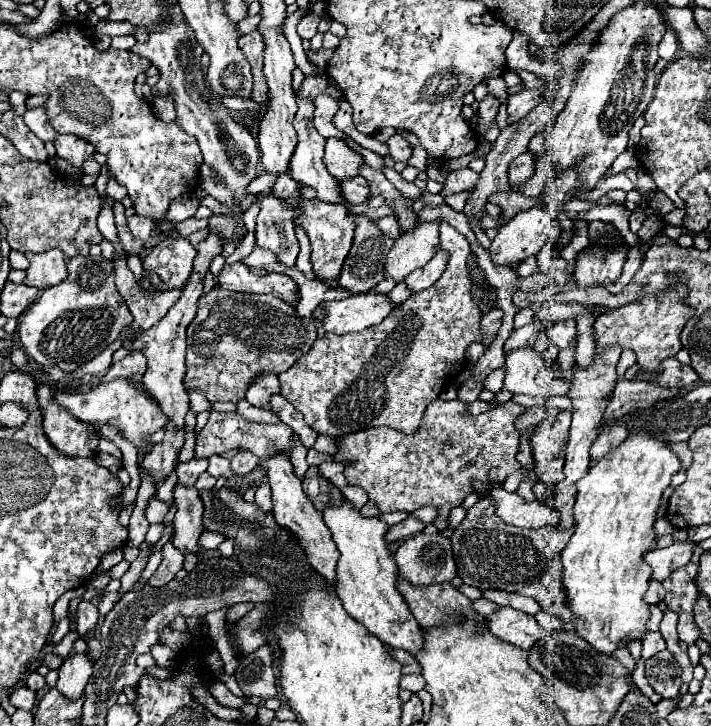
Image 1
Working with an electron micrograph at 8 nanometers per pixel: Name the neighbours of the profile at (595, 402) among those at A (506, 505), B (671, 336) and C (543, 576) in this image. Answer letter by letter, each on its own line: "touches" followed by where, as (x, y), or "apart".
A: touches (553, 507)
B: touches (610, 347)
C: touches (565, 527)

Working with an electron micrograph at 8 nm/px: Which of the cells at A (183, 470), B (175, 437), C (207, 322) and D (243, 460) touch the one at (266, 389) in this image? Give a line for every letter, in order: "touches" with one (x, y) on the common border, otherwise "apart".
A: apart
B: apart
C: touches (255, 378)
D: apart

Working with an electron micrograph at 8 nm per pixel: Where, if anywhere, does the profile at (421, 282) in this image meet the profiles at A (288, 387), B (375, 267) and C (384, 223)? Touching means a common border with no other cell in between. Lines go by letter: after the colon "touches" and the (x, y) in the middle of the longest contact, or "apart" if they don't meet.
A: touches (440, 275)
B: apart
C: apart

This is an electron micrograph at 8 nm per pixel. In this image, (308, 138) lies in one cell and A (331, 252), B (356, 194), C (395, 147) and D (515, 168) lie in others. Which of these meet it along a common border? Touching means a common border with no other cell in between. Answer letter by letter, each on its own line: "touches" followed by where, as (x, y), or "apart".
A: touches (331, 202)
B: touches (340, 193)
C: apart
D: apart

